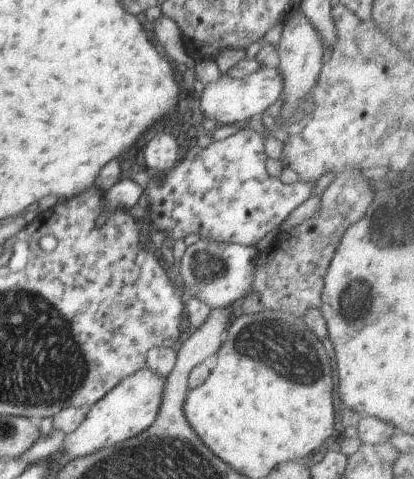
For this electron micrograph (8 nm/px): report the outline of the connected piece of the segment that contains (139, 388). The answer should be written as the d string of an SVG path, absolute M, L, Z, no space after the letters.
M149 366L122 379L105 397L87 410L85 419L75 431L66 434L59 451L66 457L65 461L69 463L71 460L94 454L144 432L157 417L166 379L167 377L159 375Z

